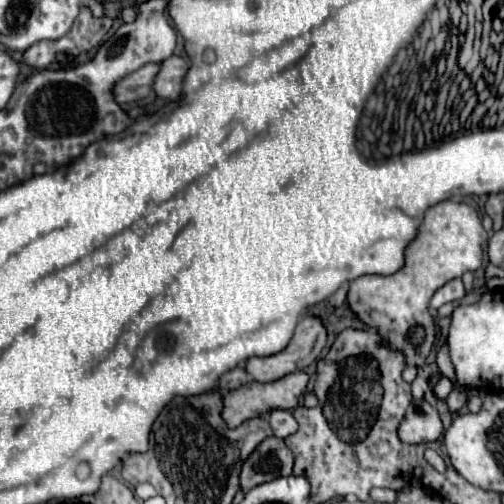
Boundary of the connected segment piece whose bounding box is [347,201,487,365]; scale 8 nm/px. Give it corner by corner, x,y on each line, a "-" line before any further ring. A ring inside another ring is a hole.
441,201
427,209
425,219
419,227
417,237
405,249
405,265
389,275
363,275
357,277
351,287
347,301
351,309
359,315
363,323
377,329
383,339
389,339
391,345
407,357
411,365
427,363
427,355
435,341
435,323
429,315
429,299
433,293
443,287
447,281
461,277
465,271
475,271
483,261
483,243
487,241
487,231
481,225
477,211
471,205
-
421,325
425,329
425,339
421,345
415,345
409,329

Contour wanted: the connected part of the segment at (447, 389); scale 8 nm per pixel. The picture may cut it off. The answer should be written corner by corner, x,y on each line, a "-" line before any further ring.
441,377
435,387
433,387
433,393
437,399
447,399
447,395
453,391
453,381
449,381
447,377

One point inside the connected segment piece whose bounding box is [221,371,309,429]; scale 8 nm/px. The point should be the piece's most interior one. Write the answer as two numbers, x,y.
248,401

